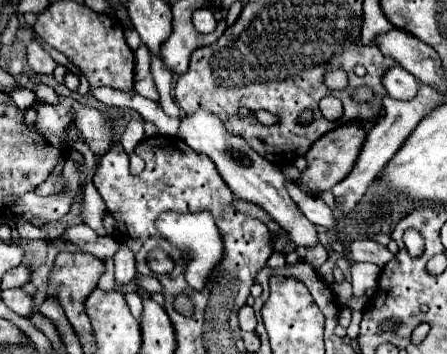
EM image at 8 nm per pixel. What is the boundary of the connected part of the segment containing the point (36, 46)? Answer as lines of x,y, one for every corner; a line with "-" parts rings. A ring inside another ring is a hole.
30,41
28,45
28,65
34,73
42,73
42,75
52,75
56,69
56,61
50,57
50,53
38,43
38,41

